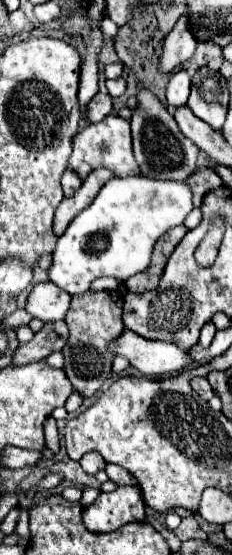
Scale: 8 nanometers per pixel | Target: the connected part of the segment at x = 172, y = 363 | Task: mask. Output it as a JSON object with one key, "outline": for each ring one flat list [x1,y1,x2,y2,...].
{"outline":[[128,329,122,331,116,339,108,343,108,349,112,355,120,355,130,361,130,365,144,375,160,375,160,373,172,373,182,371,190,359,186,351,180,351,180,347,164,341,148,341]]}

